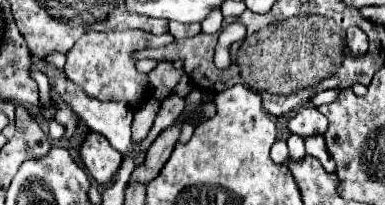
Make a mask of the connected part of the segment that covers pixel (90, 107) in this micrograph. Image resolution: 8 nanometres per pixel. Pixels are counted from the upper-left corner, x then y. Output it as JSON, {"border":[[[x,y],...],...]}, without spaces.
{"border":[[[33,58],[33,64],[35,64],[37,70],[41,70],[41,72],[49,78],[51,88],[55,88],[55,90],[63,96],[63,100],[75,110],[75,114],[77,114],[77,116],[79,116],[79,118],[81,118],[81,120],[83,120],[93,132],[103,134],[103,136],[113,144],[113,148],[117,148],[123,156],[131,154],[135,166],[143,164],[143,160],[145,160],[145,152],[135,152],[135,150],[133,150],[133,146],[135,146],[135,142],[133,142],[133,138],[131,138],[131,120],[133,120],[133,112],[129,110],[127,104],[123,104],[123,102],[101,102],[101,100],[89,98],[89,96],[87,96],[85,92],[81,92],[71,80],[67,80],[67,78],[65,78],[63,74],[59,74],[55,68],[47,66],[43,60]]]}

